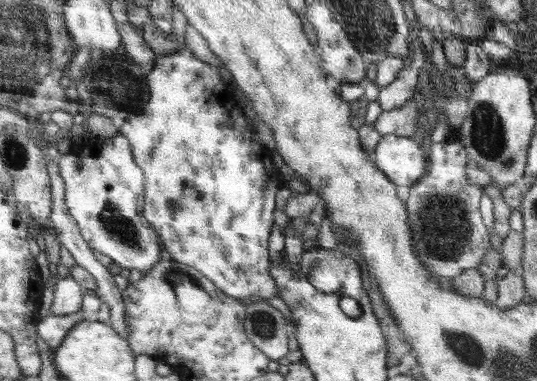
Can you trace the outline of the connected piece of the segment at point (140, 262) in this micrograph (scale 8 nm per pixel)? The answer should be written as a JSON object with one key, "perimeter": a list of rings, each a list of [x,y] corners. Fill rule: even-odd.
{"perimeter":[[[122,133],[115,136],[108,146],[100,150],[100,156],[79,156],[73,153],[62,155],[57,163],[60,176],[65,184],[65,203],[69,213],[75,218],[82,238],[91,249],[109,256],[121,268],[138,270],[144,275],[152,271],[161,262],[161,235],[148,224],[143,215],[144,206],[144,172],[134,163],[129,139]]]}

